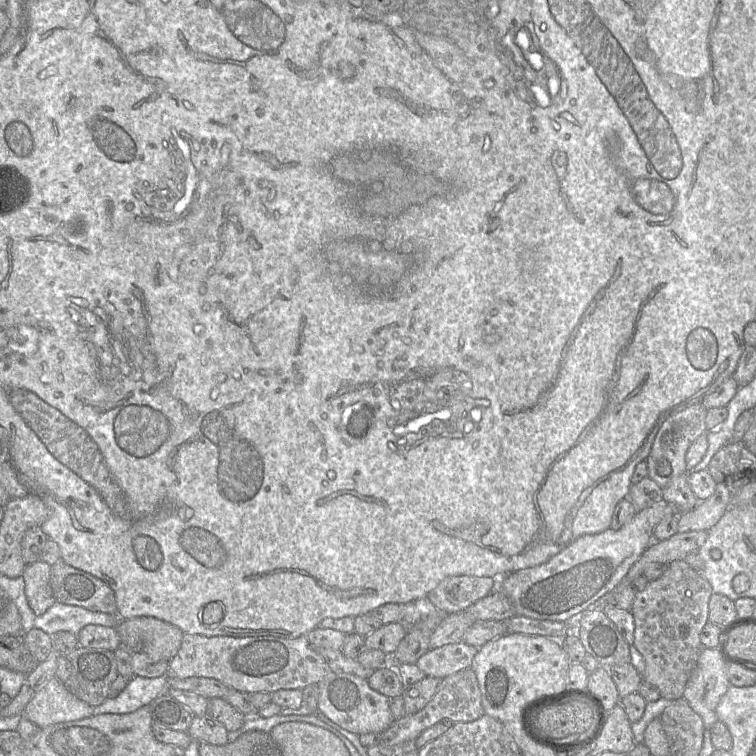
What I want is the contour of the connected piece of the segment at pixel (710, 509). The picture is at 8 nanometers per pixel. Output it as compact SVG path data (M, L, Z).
M717 483L714 493L695 508L680 515L678 532L708 531L730 506L733 489L725 483Z

